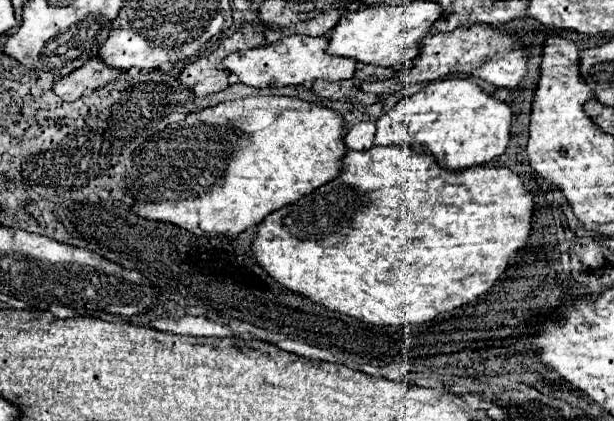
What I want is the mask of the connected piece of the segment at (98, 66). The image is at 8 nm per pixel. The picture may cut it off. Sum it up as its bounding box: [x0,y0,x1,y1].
[55,57,123,101]

